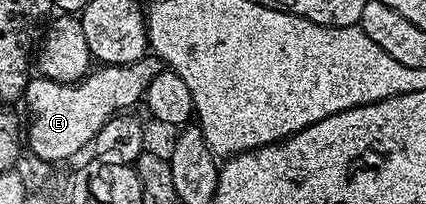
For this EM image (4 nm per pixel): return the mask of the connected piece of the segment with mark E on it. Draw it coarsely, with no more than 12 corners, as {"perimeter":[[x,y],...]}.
{"perimeter":[[148,53],[23,94],[30,154],[63,161],[165,69]]}

